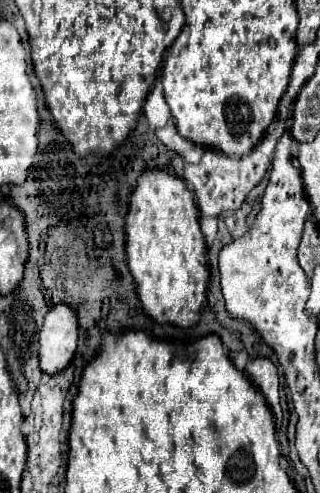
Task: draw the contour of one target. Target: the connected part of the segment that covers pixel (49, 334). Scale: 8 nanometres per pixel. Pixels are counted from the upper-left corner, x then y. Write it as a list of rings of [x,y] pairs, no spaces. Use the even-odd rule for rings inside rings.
[[[56,304],[44,318],[40,330],[40,370],[44,374],[62,372],[76,352],[78,320],[74,310],[64,304]]]

